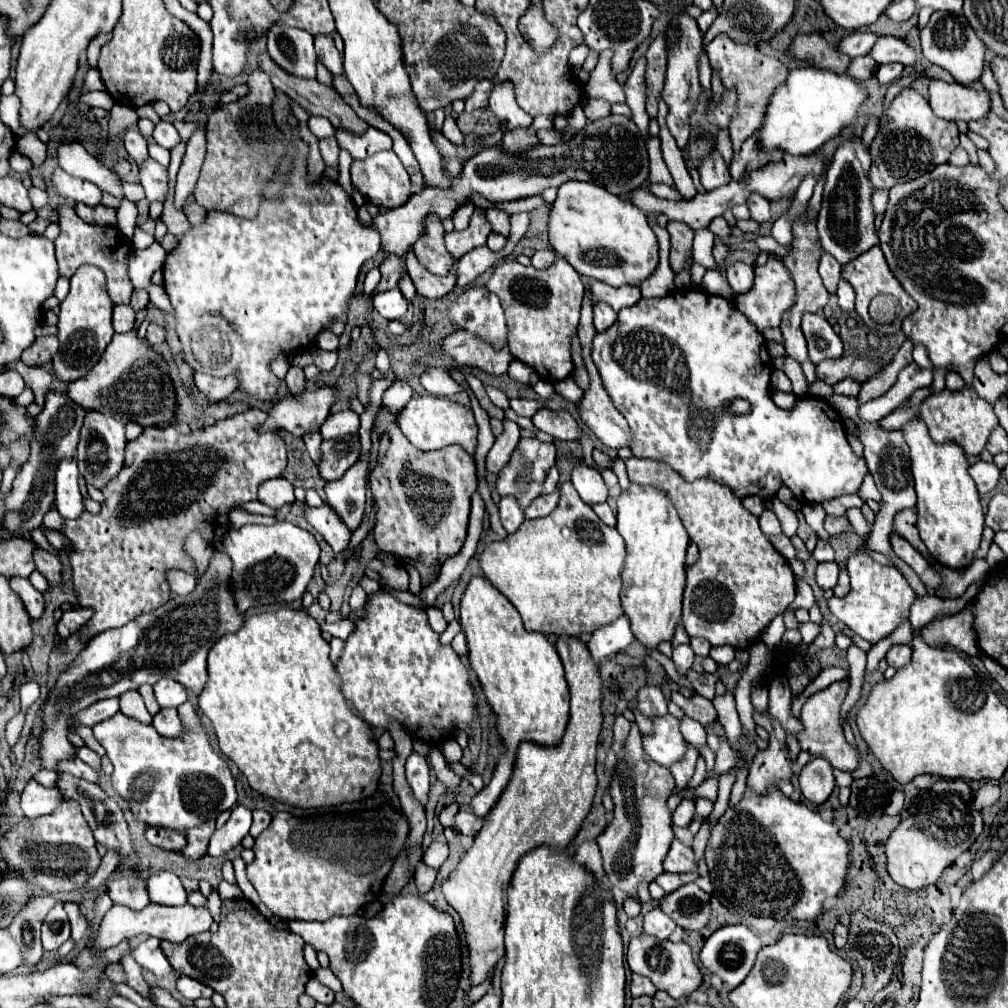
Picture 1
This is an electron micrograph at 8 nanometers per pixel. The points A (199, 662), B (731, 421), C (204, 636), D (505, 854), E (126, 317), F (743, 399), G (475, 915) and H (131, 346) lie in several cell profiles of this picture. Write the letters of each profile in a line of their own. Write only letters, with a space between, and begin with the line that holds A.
A C
B F
D G
E
H

